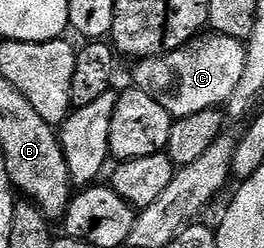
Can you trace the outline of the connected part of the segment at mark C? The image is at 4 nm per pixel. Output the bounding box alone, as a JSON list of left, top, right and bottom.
[132,32,246,119]

